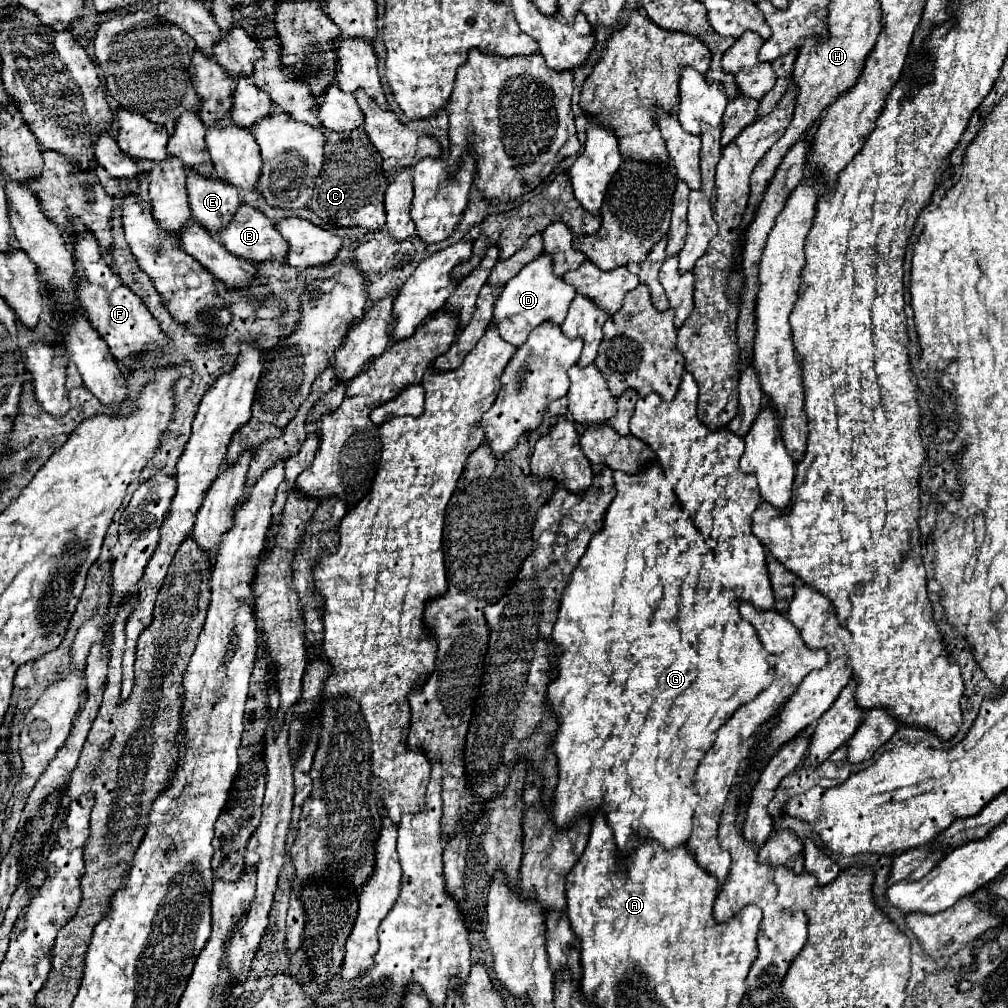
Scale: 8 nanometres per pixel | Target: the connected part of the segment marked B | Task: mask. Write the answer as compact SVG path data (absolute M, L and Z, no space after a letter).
M241 203L237 207L237 213L231 217L231 221L217 233L219 241L225 245L225 249L237 257L249 259L249 261L283 261L285 259L285 239L281 233L277 233L271 219L267 219L259 209L249 207Z

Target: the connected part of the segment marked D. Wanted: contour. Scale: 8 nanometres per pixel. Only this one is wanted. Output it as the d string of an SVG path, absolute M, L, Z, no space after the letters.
M541 253L537 259L527 263L513 279L507 281L503 293L495 301L495 315L493 321L499 327L501 337L513 345L523 345L529 331L541 325L543 321L561 323L565 319L565 313L569 309L569 303L575 297L575 287L567 285L563 277L557 277L553 273L553 261L547 253Z

